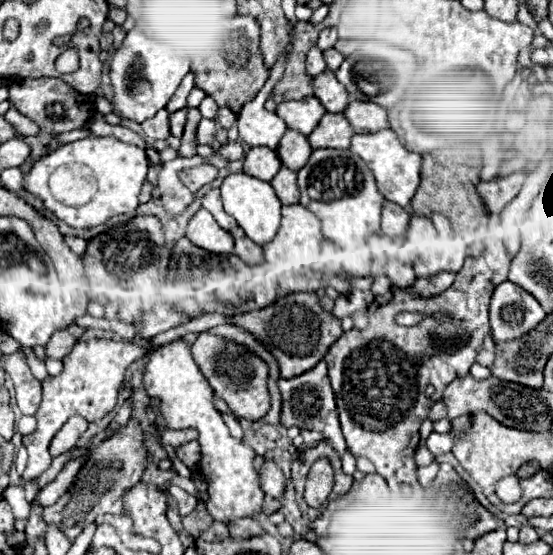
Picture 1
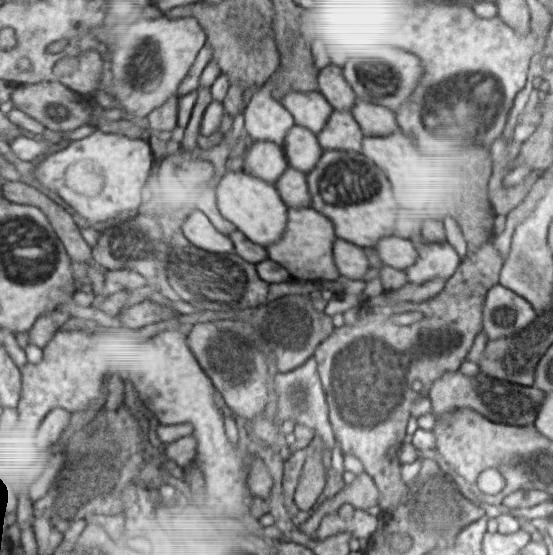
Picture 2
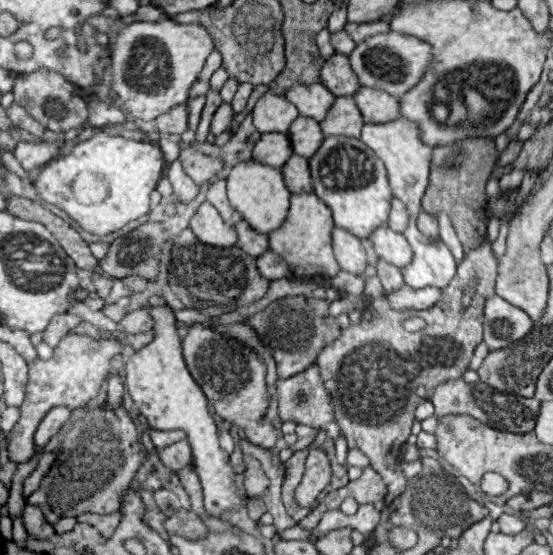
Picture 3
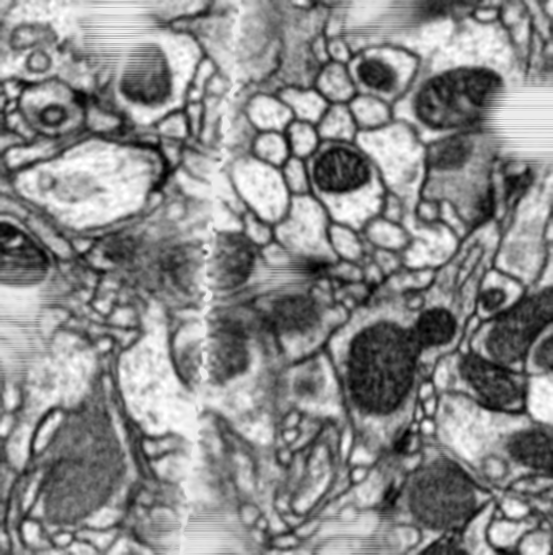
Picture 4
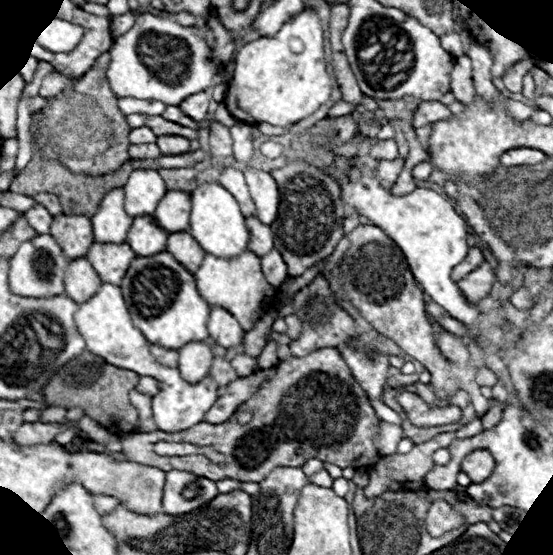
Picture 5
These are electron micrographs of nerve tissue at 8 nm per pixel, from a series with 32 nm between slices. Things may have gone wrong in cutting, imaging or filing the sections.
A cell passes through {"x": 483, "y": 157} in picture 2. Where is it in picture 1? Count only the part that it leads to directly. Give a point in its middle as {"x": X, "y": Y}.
{"x": 448, "y": 188}

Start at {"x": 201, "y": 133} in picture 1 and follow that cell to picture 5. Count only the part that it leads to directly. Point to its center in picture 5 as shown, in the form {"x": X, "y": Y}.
{"x": 173, "y": 145}

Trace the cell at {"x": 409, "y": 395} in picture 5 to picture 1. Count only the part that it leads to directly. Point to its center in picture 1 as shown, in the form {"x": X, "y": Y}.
{"x": 320, "y": 480}

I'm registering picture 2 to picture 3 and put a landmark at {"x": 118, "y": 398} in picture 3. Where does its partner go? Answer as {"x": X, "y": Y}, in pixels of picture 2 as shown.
{"x": 119, "y": 396}

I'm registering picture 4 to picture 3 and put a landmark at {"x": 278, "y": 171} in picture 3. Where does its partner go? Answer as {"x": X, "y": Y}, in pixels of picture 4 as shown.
{"x": 279, "y": 170}

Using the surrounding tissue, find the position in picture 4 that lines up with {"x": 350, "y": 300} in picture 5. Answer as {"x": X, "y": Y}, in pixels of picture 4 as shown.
{"x": 261, "y": 337}

